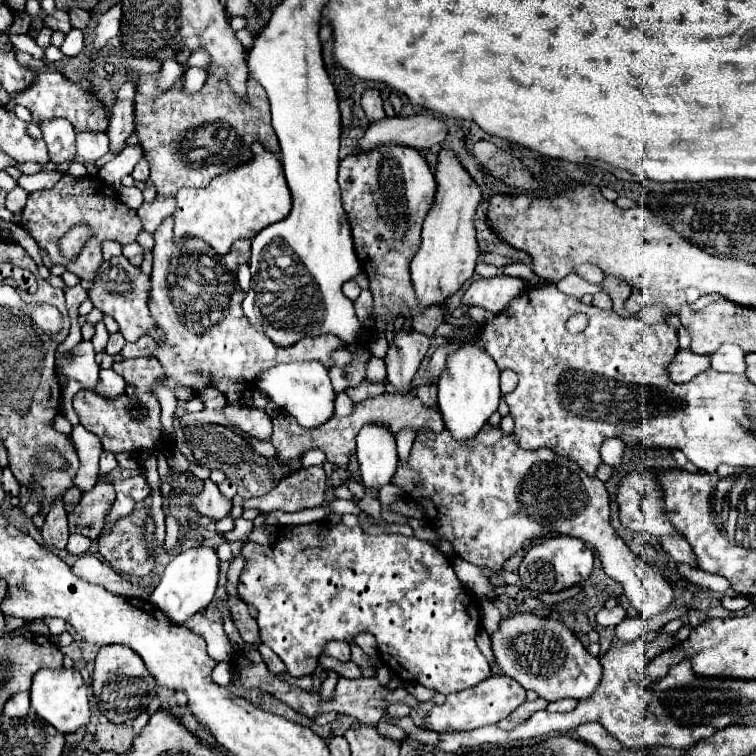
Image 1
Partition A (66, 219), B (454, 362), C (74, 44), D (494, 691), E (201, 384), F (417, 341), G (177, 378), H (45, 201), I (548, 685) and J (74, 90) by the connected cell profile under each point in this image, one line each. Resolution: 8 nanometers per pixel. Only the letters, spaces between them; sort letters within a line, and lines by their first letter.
A H
B
C
D
E G
F
I
J

